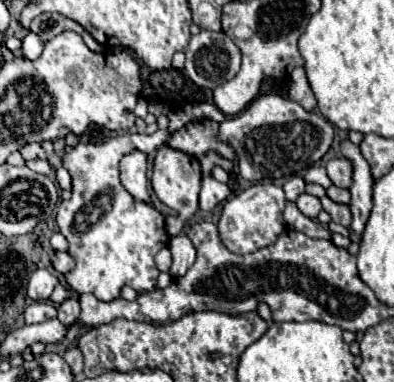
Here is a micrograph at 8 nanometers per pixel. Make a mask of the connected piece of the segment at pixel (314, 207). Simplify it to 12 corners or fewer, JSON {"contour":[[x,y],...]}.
{"contour":[[301,193],[295,203],[301,213],[315,219],[323,209],[313,195]]}

